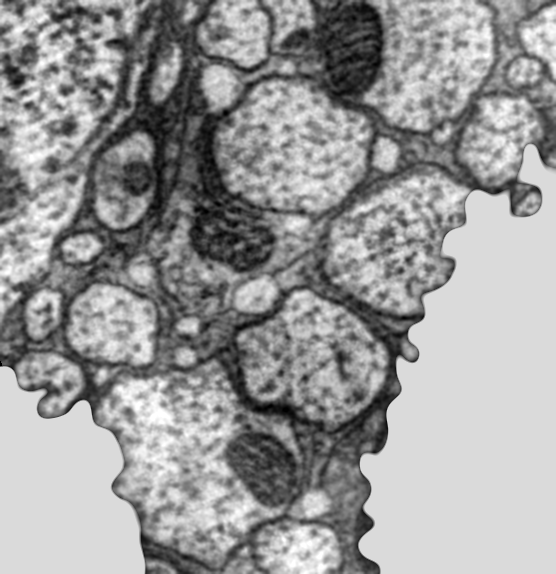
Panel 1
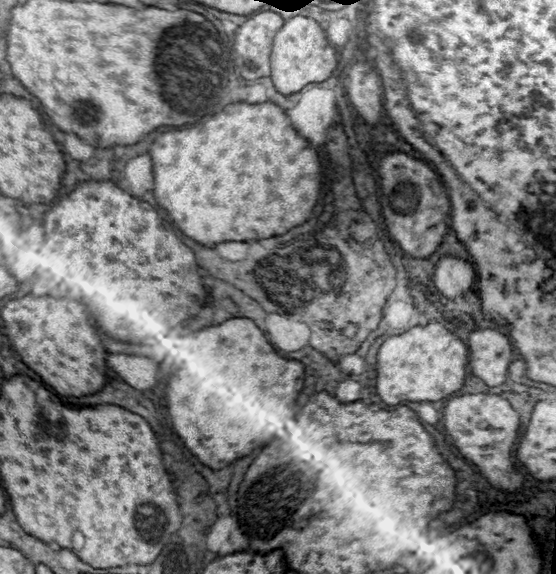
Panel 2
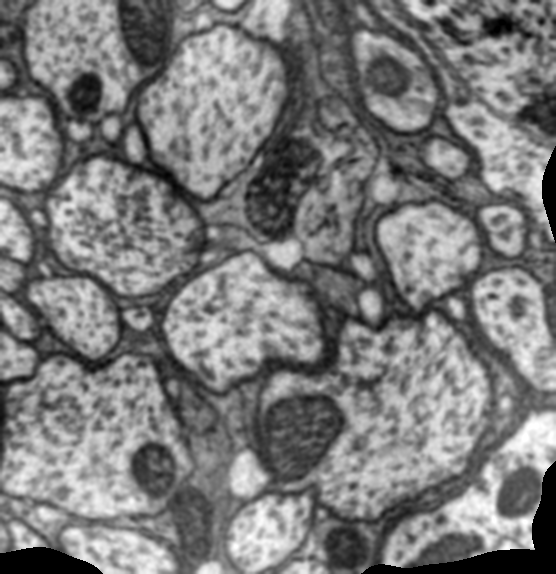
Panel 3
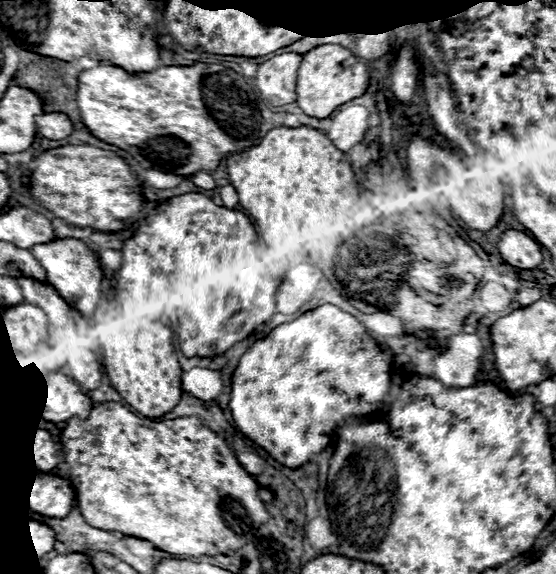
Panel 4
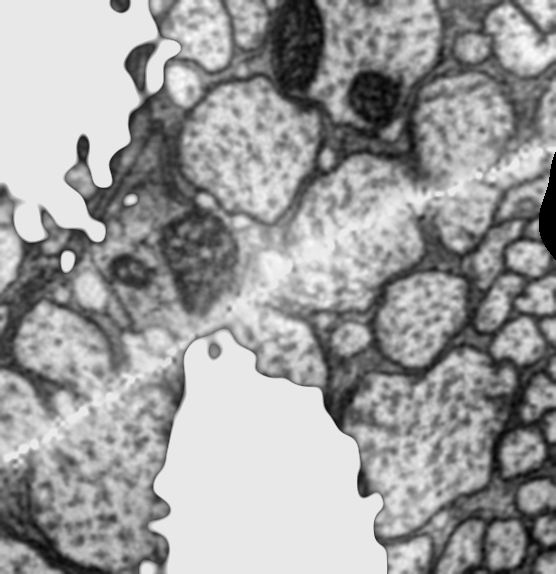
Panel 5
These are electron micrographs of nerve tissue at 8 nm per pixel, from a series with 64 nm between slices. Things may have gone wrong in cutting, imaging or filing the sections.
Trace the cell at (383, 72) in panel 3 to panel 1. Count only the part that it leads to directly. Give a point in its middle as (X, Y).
(124, 181)

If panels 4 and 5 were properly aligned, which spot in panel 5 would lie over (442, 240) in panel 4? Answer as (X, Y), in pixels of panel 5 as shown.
(122, 219)

